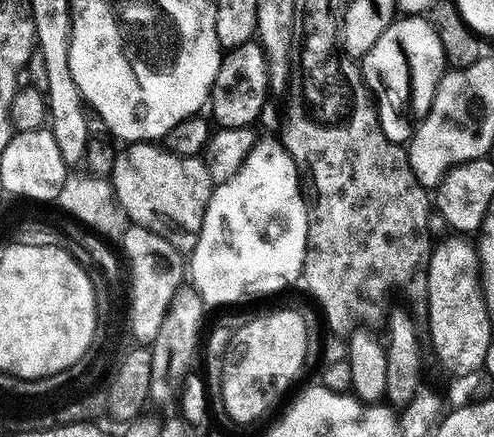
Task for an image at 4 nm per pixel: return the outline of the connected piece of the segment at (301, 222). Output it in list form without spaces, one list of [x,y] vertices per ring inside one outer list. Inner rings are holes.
[[[277,138],[255,142],[244,165],[226,183],[215,186],[204,213],[204,225],[198,234],[194,250],[188,255],[188,279],[207,308],[222,307],[225,303],[238,303],[253,295],[266,295],[278,291],[289,283],[298,283],[304,257],[308,225],[312,218],[308,203],[302,200],[302,187],[298,184],[299,164]]]

